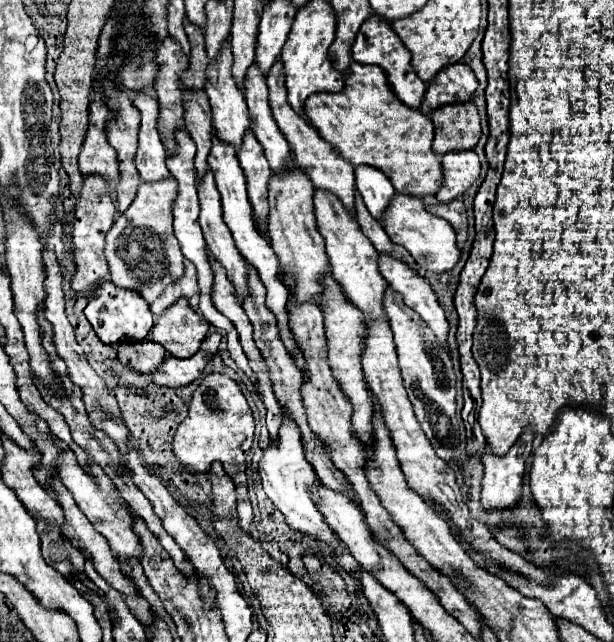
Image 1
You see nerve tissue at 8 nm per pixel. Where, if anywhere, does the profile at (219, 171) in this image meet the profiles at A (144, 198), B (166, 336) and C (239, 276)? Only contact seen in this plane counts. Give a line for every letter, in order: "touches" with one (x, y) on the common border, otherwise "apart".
A: apart
B: apart
C: touches (222, 215)

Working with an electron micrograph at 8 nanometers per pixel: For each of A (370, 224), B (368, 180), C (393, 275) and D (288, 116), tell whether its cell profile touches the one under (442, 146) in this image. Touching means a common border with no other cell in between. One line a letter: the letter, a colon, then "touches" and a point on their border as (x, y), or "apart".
A: apart
B: apart
C: apart
D: apart

